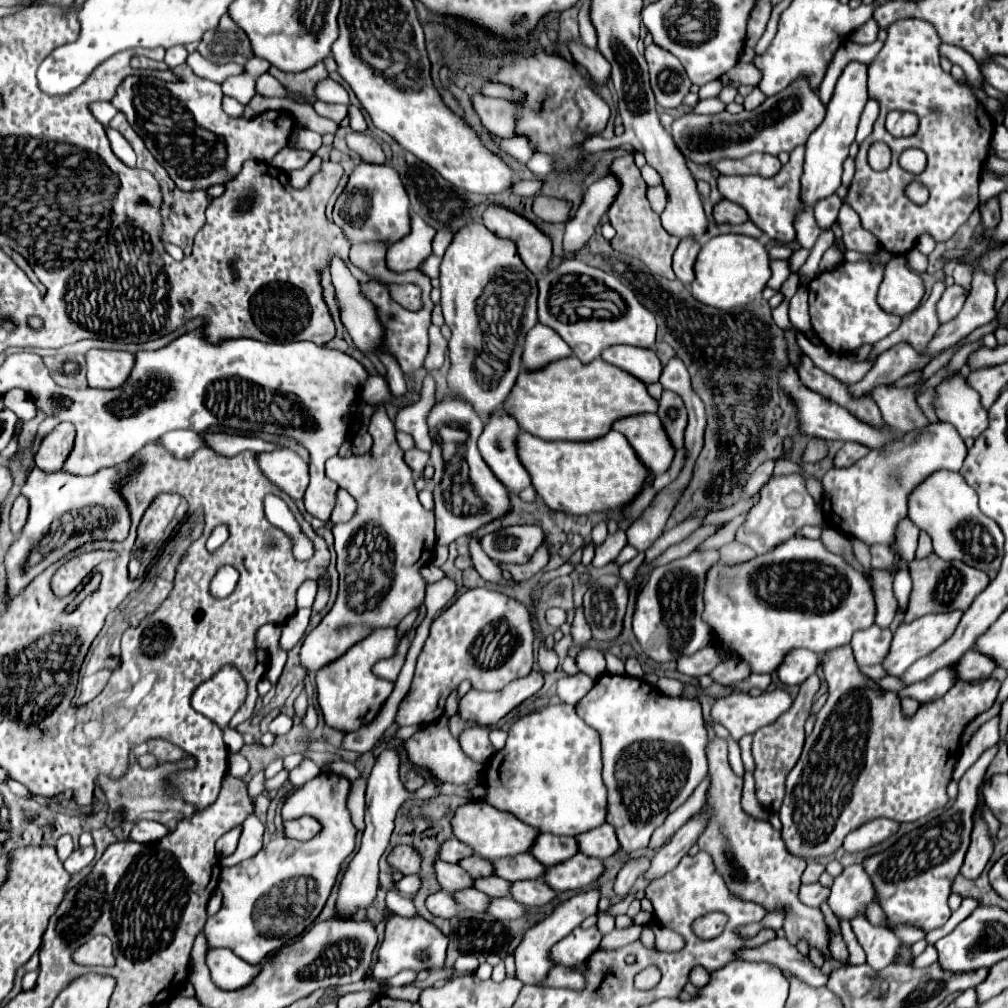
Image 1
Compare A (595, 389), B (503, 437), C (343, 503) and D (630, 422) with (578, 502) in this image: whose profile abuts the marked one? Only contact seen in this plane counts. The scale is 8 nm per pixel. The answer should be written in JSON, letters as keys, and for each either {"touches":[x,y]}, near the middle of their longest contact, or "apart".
{"A":{"touches":[564,440]},"B":{"touches":[520,461]},"C":"apart","D":{"touches":[631,447]}}

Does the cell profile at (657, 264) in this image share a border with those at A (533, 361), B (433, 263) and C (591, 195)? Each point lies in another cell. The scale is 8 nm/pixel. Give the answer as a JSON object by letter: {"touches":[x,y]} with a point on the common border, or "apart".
{"A":"apart","B":"apart","C":{"touches":[618,193]}}

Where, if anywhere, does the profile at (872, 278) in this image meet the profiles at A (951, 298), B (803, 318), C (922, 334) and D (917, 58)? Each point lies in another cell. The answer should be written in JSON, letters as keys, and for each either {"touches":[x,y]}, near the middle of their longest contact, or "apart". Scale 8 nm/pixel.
{"A":"apart","B":{"touches":[808,309]},"C":{"touches":[890,333]},"D":{"touches":[886,252]}}

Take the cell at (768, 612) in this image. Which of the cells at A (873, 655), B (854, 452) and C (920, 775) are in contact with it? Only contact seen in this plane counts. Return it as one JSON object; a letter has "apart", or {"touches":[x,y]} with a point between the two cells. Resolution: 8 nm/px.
{"A":{"touches":[860,629]},"B":"apart","C":{"touches":[833,648]}}

